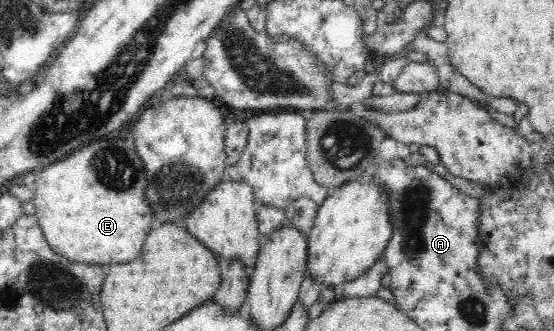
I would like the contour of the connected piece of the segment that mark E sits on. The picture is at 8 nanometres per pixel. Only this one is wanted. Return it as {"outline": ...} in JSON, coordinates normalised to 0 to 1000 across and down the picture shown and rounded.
{"outline":[[[182,420],[175,432],[150,438],[125,480],[78,511],[78,523],[67,517],[60,610],[72,686],[96,758],[132,792],[168,795],[188,810],[193,810],[193,795],[233,795],[255,770],[262,716],[269,710],[280,656],[262,601],[265,523],[242,423]]]}

